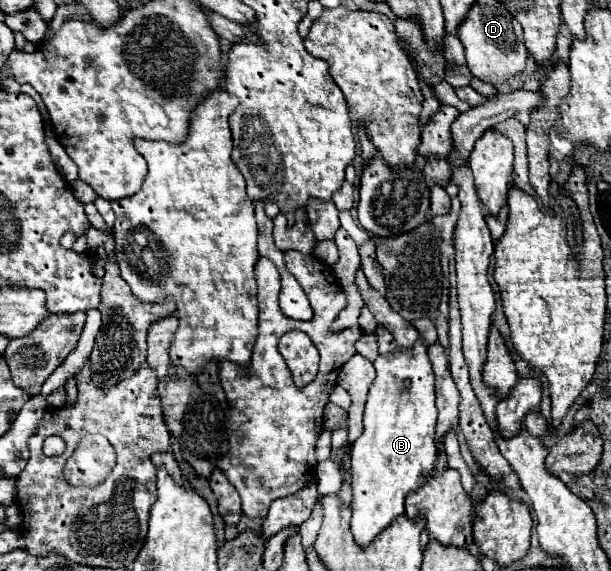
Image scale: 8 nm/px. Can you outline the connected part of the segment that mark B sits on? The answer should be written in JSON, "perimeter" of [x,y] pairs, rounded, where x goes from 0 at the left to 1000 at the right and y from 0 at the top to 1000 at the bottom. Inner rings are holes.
{"perimeter":[[[684,594],[674,611],[651,611],[612,632],[615,664],[606,674],[596,758],[576,779],[576,909],[573,930],[589,958],[602,958],[648,905],[661,902],[668,863],[697,846],[714,811],[714,709],[710,653],[697,622],[697,601]],[[671,667],[671,681],[661,671]]]}

